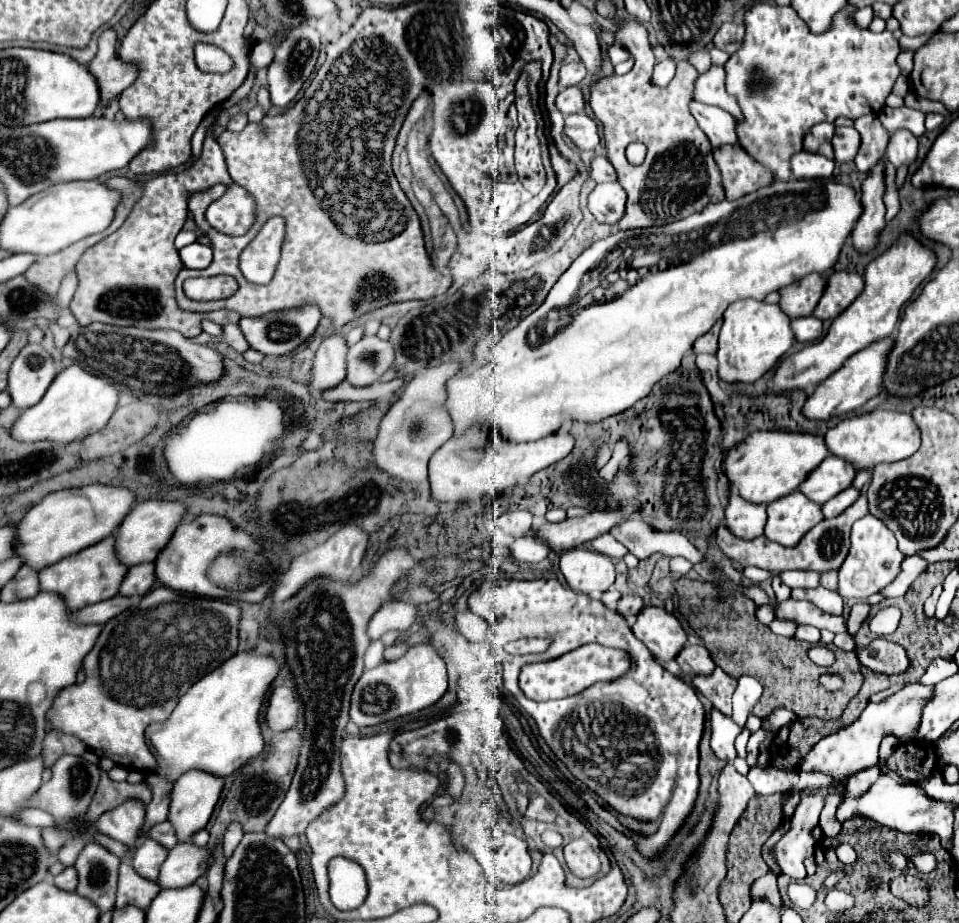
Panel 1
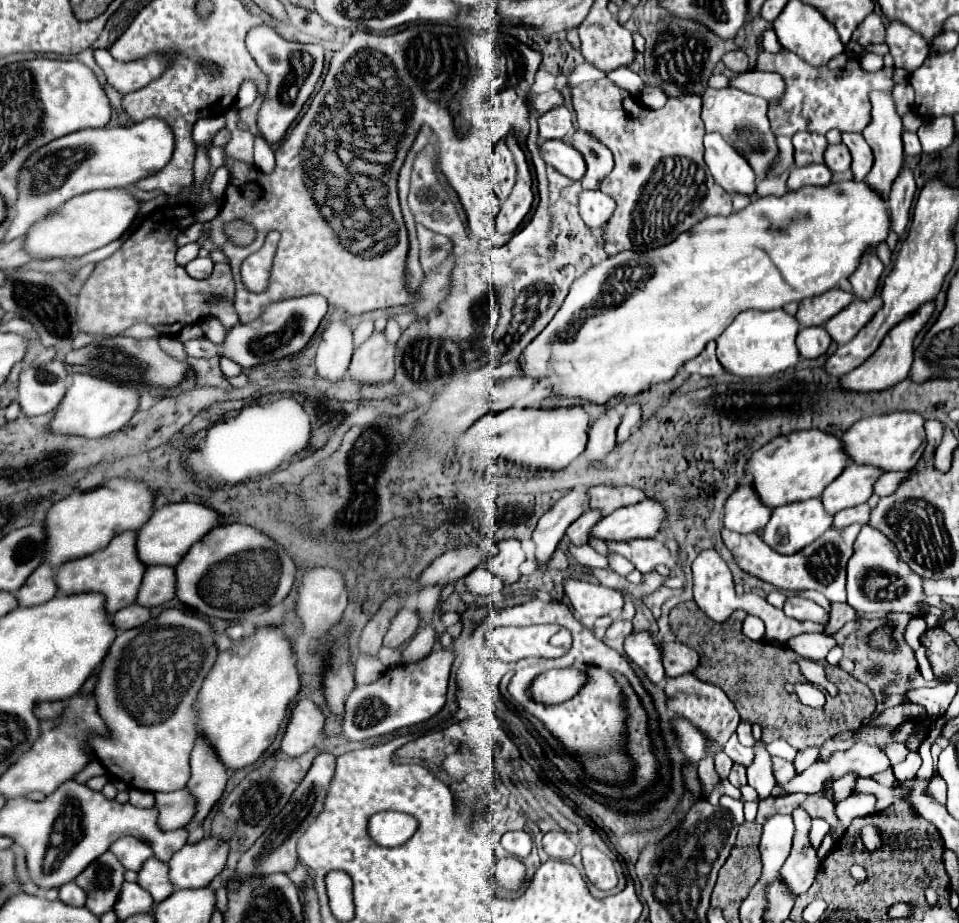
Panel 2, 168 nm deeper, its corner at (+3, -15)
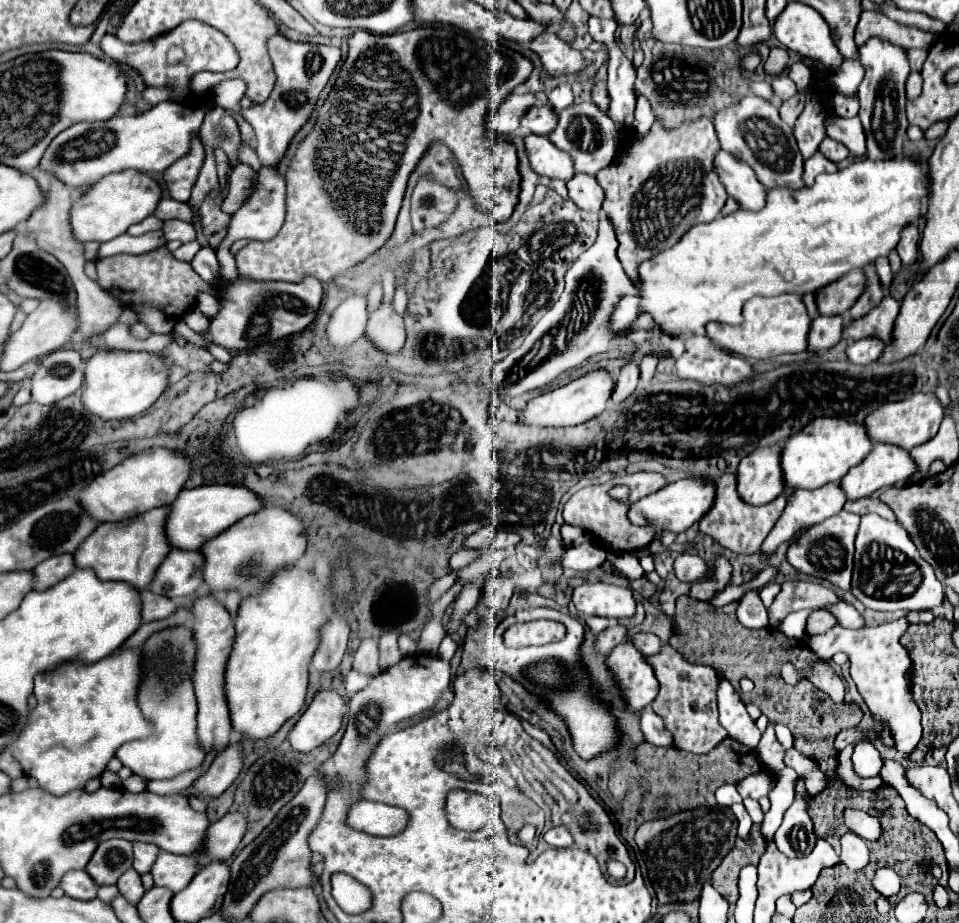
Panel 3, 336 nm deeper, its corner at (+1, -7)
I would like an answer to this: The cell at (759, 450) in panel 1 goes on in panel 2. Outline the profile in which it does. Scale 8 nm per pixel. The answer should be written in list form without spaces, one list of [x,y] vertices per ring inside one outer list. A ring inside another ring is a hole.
[[[799,430],[777,436],[755,450],[745,466],[745,474],[751,476],[751,484],[759,500],[767,508],[777,508],[821,496],[821,492],[841,474],[847,460],[849,458],[841,450],[839,438],[821,430]]]

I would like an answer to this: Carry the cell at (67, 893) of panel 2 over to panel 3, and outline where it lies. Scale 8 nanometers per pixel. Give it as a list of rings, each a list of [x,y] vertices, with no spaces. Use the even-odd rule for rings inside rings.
[[[71,870],[63,876],[61,888],[67,896],[77,900],[91,900],[97,896],[97,884],[85,870]]]

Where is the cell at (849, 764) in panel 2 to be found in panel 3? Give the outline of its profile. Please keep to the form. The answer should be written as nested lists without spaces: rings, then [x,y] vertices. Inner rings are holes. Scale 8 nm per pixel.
[[[766,771],[760,772],[759,774],[755,774],[755,776],[743,778],[737,784],[737,790],[739,790],[739,794],[743,798],[755,798],[755,800],[759,800],[759,798],[767,796],[773,790],[776,782],[776,778],[773,775],[770,775]]]

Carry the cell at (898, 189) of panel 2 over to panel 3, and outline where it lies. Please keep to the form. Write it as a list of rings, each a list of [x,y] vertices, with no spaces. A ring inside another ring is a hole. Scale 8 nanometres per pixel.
[[[911,224],[903,230],[901,242],[897,246],[897,254],[901,258],[901,268],[919,264],[919,230],[915,224]]]

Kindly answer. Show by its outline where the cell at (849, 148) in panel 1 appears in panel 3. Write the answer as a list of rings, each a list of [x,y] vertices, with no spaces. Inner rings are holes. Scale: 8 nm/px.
[[[825,138],[825,140],[821,142],[819,150],[821,150],[821,154],[823,154],[825,158],[829,158],[831,162],[841,162],[841,160],[845,160],[845,158],[849,156],[849,150],[847,150],[843,144],[839,144],[839,142],[831,140],[831,138]]]

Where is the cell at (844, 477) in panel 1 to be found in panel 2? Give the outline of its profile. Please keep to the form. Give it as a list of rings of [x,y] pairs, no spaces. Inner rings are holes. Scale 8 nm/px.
[[[849,462],[841,472],[841,476],[833,480],[829,488],[825,488],[825,492],[821,494],[825,512],[835,514],[843,508],[851,508],[867,502],[867,498],[871,496],[871,486],[879,474],[881,474],[879,468],[859,466]]]

